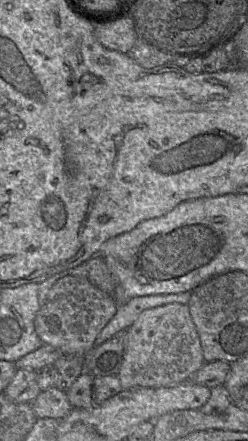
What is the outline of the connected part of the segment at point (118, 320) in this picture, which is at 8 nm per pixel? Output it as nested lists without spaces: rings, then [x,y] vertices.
[[[181,292],[137,296],[130,299],[117,307],[116,314],[101,330],[94,342],[94,346],[102,344],[120,330],[127,330],[144,310],[171,303],[188,305],[190,297],[191,292]]]

